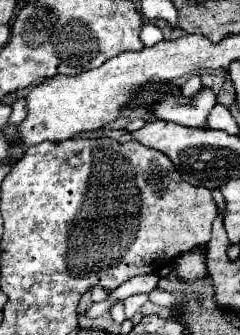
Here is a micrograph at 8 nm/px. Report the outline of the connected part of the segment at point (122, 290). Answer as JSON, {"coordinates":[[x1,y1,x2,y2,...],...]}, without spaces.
{"coordinates":[[145,274,145,276,135,276,131,280,127,280,125,284,121,284,119,288,115,288,103,302,99,304,93,304,89,310,87,310,87,318,99,318,103,316,105,312,109,312,119,300,125,300,133,294,139,294,139,292,151,292,157,288,157,282,159,282,159,276,157,274]]}

